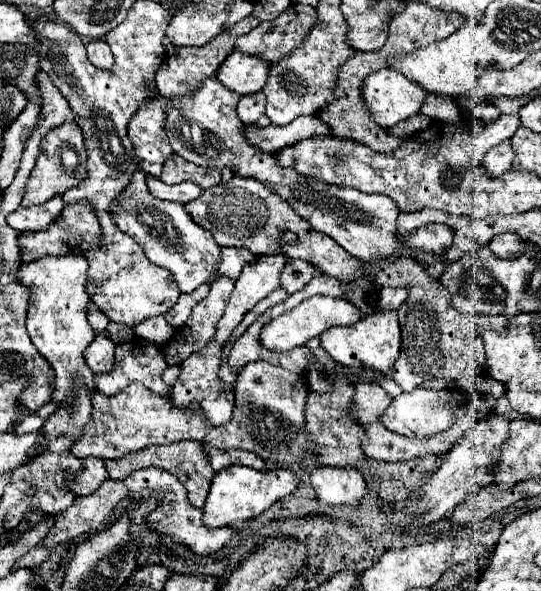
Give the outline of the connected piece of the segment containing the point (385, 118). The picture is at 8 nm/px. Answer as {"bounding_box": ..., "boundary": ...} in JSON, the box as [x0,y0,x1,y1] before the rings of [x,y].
{"bounding_box":[361,69,425,127],"boundary":[[[381,69],[381,71],[375,71],[371,73],[363,85],[361,85],[361,97],[363,97],[363,103],[365,107],[369,109],[371,113],[371,119],[379,125],[379,127],[393,127],[395,123],[419,113],[421,105],[423,105],[423,99],[425,99],[425,89],[421,89],[417,83],[409,81],[405,75],[401,75],[399,71],[393,71],[393,69]]]}

